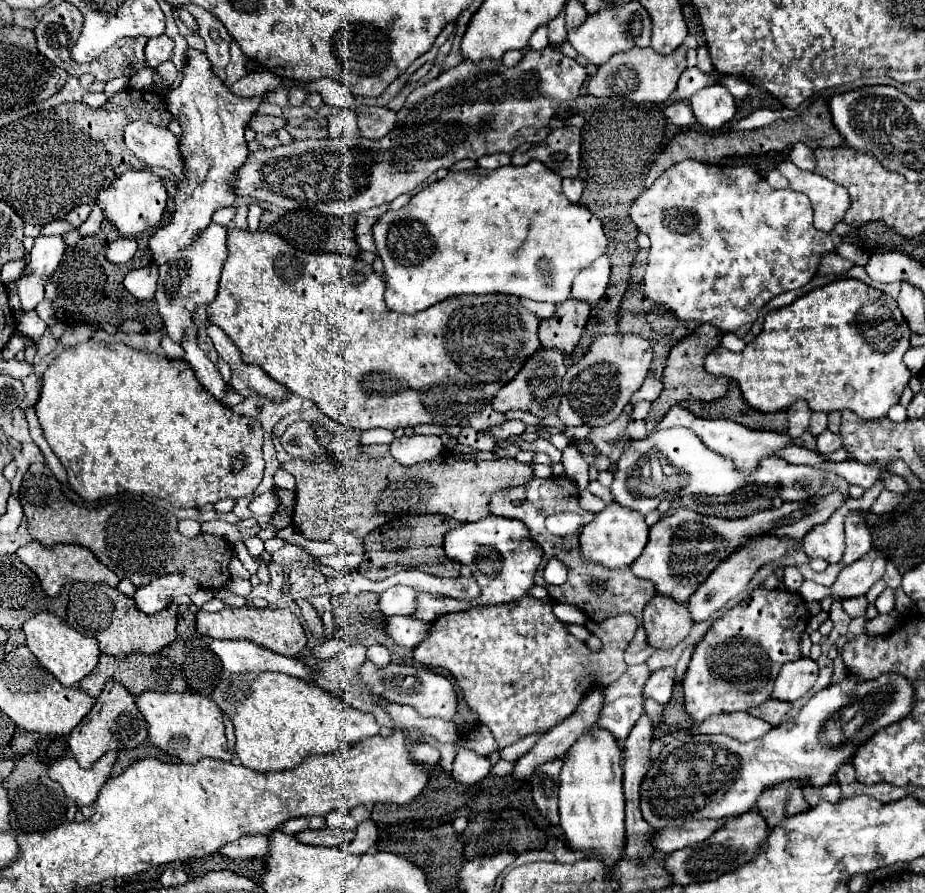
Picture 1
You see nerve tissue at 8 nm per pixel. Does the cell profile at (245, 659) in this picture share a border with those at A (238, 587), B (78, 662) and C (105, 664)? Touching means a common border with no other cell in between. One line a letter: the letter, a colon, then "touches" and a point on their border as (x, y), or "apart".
A: apart
B: apart
C: touches (213, 652)

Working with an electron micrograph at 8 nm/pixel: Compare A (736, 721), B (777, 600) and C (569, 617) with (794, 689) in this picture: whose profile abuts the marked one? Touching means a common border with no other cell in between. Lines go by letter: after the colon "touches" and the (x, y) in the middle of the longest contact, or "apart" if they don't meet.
A: apart
B: touches (778, 674)
C: apart

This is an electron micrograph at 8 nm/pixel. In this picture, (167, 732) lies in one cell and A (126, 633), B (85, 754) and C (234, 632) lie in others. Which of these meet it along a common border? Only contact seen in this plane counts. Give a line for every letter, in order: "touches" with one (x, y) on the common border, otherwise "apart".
A: apart
B: touches (143, 716)
C: apart

